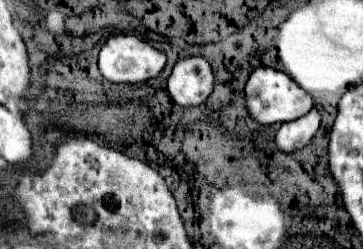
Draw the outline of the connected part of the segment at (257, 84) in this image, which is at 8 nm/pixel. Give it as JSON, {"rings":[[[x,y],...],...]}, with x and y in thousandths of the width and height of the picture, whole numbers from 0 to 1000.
{"rings":[[[708,269],[680,341],[675,341],[675,398],[680,398],[680,446],[697,486],[713,502],[752,502],[752,494],[785,494],[824,478],[846,462],[862,438],[862,398],[846,382],[829,349],[813,341],[807,317],[796,317],[780,285],[741,277],[741,269]]]}

